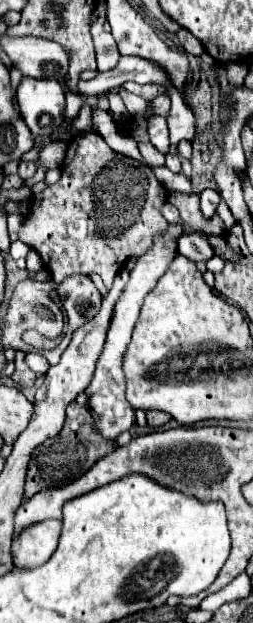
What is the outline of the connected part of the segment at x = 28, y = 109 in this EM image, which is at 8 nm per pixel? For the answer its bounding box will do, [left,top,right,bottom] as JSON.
[17,78,65,136]

